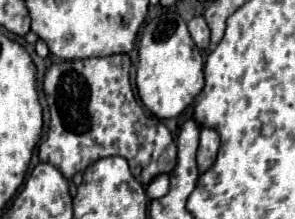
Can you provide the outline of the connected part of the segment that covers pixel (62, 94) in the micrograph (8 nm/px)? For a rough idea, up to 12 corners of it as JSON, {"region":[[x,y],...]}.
{"region":[[128,55],[56,61],[40,161],[66,179],[120,155],[142,185],[176,167]]}

